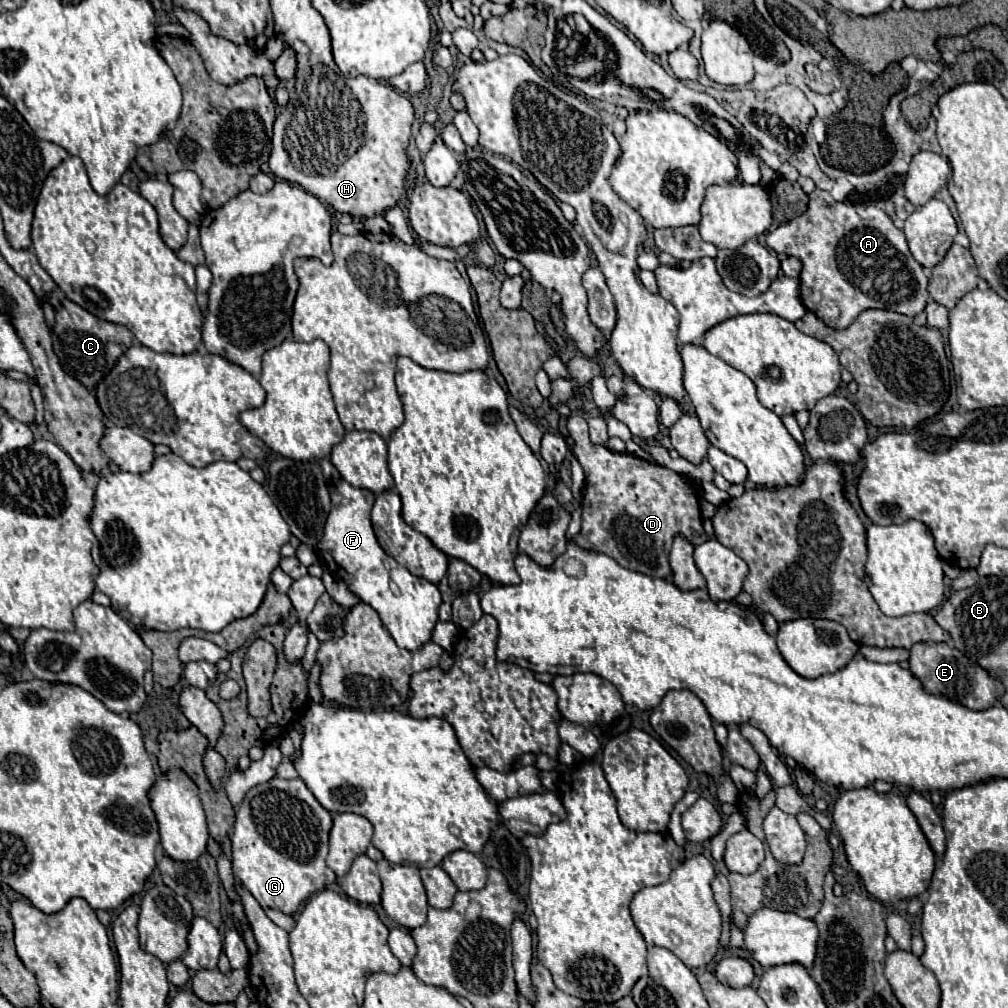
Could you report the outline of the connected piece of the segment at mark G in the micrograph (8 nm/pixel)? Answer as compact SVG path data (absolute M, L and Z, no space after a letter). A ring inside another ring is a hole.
M272 778L262 786L254 786L236 812L232 834L234 876L262 908L294 914L310 894L336 880L336 874L326 866L330 828L332 814L300 778Z

